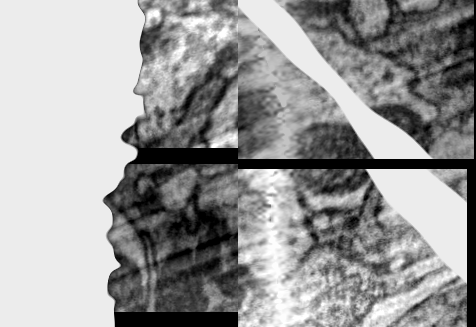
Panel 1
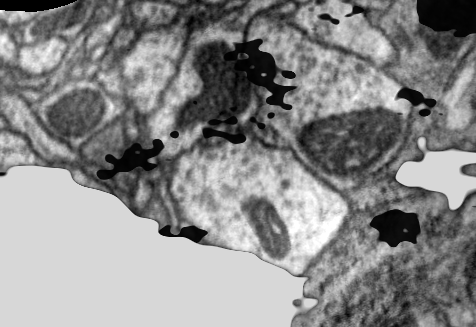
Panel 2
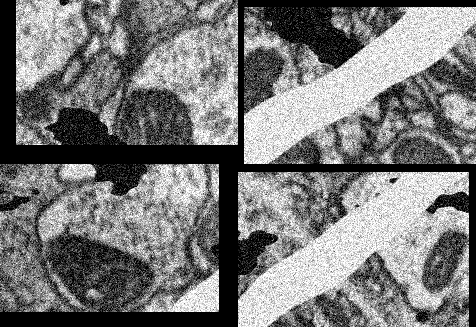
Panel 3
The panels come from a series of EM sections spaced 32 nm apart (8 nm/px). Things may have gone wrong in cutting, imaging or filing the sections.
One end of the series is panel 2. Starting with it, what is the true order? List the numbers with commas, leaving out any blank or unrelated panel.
2, 3, 1

